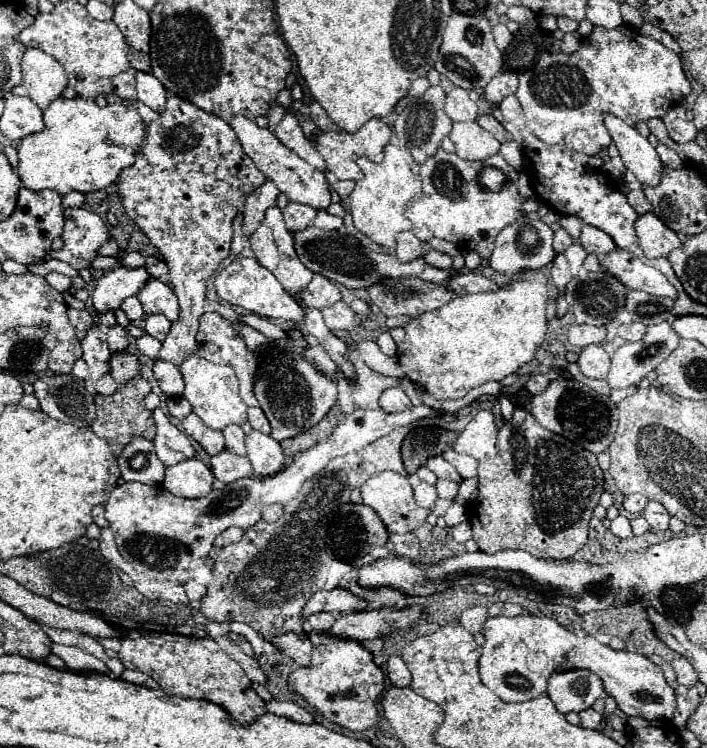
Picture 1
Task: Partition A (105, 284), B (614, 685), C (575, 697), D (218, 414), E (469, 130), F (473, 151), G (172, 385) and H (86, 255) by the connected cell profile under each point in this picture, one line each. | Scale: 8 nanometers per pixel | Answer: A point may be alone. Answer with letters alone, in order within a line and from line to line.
A
B
C
D
E F
G
H

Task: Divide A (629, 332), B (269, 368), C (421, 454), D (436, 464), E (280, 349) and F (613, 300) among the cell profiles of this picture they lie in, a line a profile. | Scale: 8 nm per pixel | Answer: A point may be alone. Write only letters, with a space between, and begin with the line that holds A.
A
B E
C
D
F

